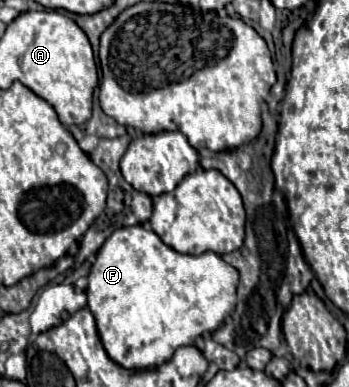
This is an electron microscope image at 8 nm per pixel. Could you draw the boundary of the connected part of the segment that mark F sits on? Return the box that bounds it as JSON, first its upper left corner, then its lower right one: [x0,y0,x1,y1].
[88,226,238,370]

